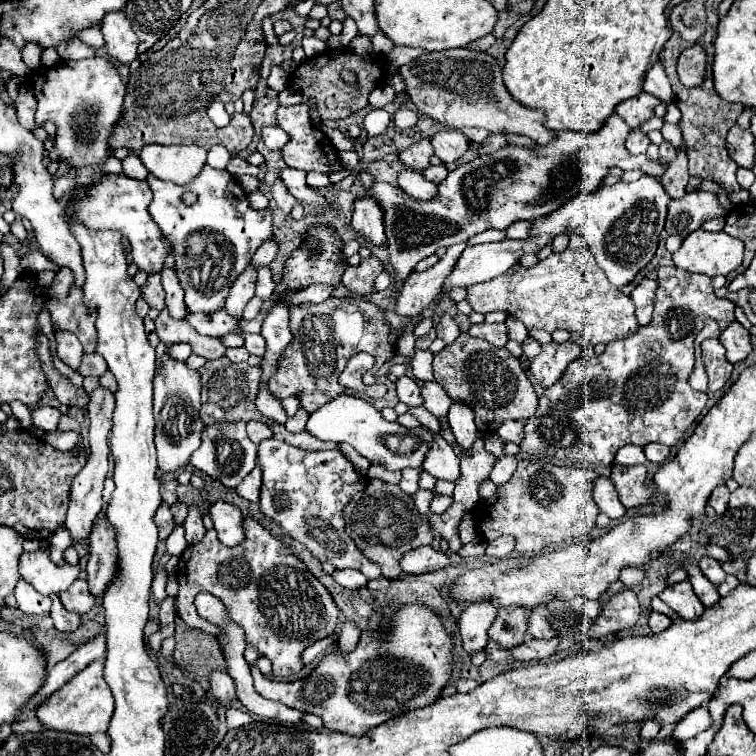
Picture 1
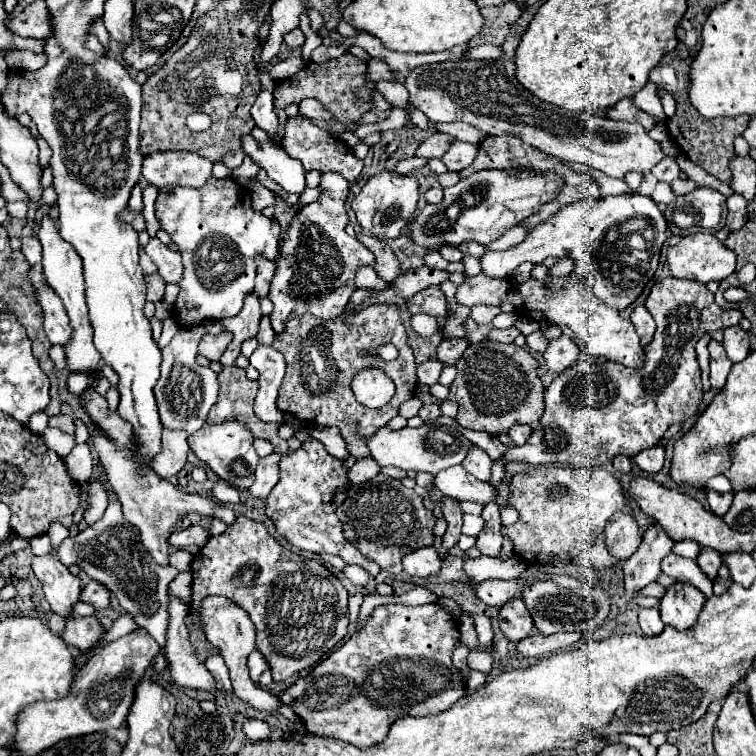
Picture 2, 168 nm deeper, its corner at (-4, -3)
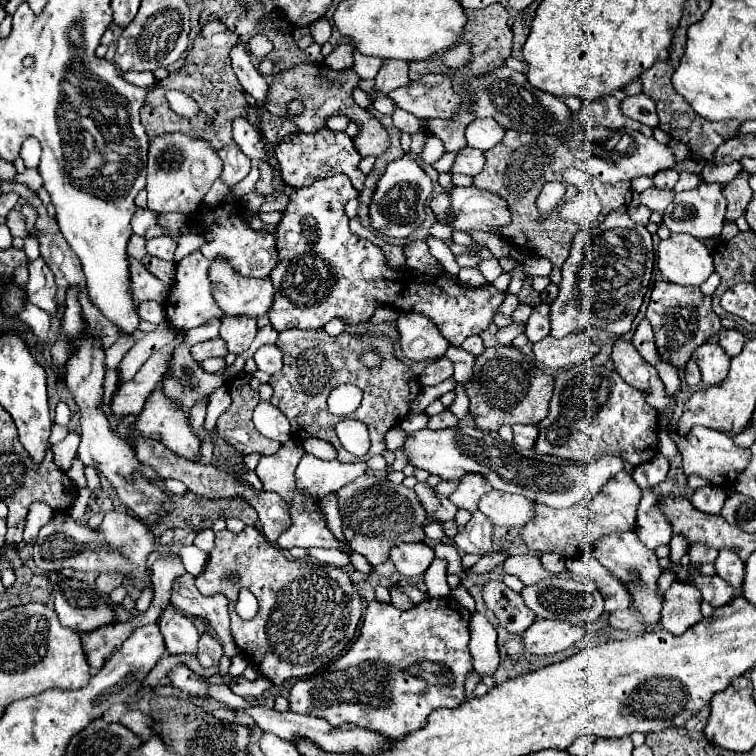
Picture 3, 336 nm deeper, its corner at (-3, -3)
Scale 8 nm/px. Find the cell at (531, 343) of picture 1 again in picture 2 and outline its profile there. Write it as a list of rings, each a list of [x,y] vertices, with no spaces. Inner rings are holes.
[[[536,331],[536,333],[532,333],[532,335],[526,337],[526,345],[528,345],[532,351],[540,351],[540,353],[544,353],[548,341],[546,341],[546,337],[544,337],[542,331]]]

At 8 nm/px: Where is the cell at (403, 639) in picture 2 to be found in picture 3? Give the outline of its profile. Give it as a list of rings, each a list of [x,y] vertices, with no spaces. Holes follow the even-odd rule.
[[[441,597],[441,599],[427,599],[423,603],[417,603],[415,607],[407,609],[407,611],[401,611],[397,607],[393,607],[391,603],[379,603],[379,601],[373,601],[367,605],[365,609],[365,619],[363,619],[363,625],[361,625],[361,633],[357,637],[357,641],[351,645],[351,649],[341,657],[337,659],[327,671],[323,673],[317,673],[317,675],[311,675],[309,679],[299,679],[291,693],[289,693],[289,703],[291,703],[291,711],[295,713],[301,713],[301,715],[313,715],[313,717],[321,717],[325,721],[329,721],[331,725],[339,727],[343,723],[353,723],[353,725],[359,725],[363,729],[371,729],[375,733],[383,733],[383,737],[391,737],[391,739],[403,739],[405,735],[409,735],[411,731],[419,729],[425,725],[425,719],[427,715],[433,711],[433,709],[439,709],[439,707],[459,707],[463,701],[465,701],[465,677],[467,673],[473,669],[473,657],[469,653],[469,619],[471,619],[471,613],[459,605],[453,597]]]

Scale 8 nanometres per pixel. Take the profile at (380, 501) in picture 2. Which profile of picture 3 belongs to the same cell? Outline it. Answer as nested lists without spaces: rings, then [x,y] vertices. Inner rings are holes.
[[[361,475],[349,485],[337,491],[339,495],[339,513],[343,519],[343,535],[349,547],[363,555],[373,567],[389,561],[389,551],[397,543],[417,543],[425,541],[423,523],[427,513],[413,489],[405,485],[395,485],[385,477]]]

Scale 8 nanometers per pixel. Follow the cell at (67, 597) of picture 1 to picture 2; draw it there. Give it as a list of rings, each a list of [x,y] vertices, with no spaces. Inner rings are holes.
[[[90,581],[90,583],[82,589],[82,601],[94,605],[98,611],[110,605],[110,597],[112,597],[112,591],[110,591],[106,585],[98,583],[98,581]]]

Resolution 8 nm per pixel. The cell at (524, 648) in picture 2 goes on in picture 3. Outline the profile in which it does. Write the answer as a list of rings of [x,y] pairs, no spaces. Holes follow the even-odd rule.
[[[535,621],[523,633],[523,645],[531,655],[551,655],[575,645],[583,637],[585,629],[569,625],[565,621]]]

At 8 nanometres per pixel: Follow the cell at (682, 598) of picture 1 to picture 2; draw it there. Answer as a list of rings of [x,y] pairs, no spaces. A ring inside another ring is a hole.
[[[674,583],[660,599],[662,621],[674,629],[690,629],[700,615],[706,595],[690,583]]]

